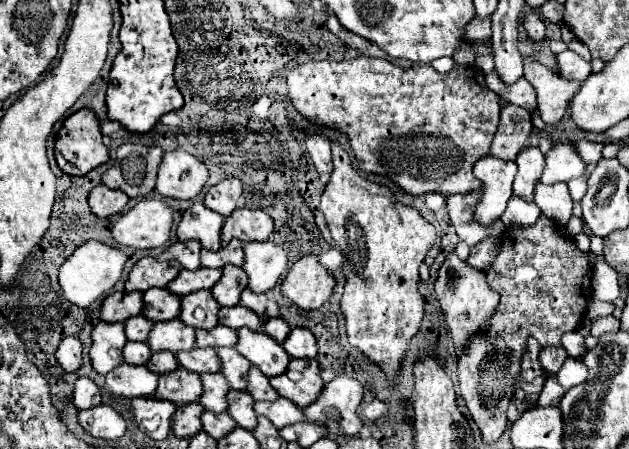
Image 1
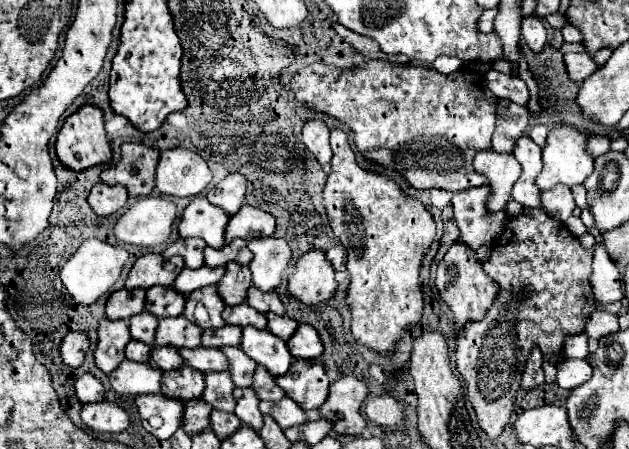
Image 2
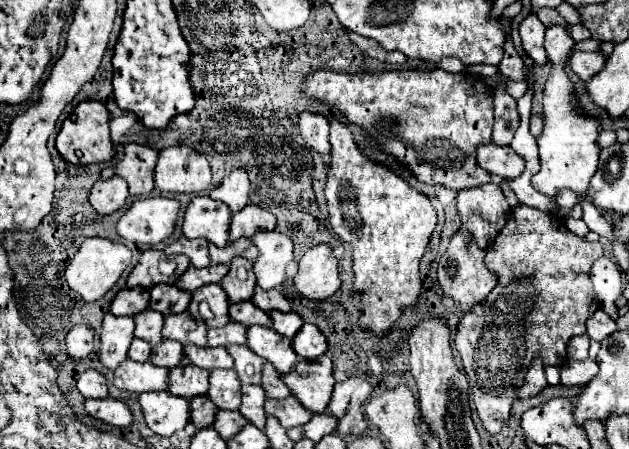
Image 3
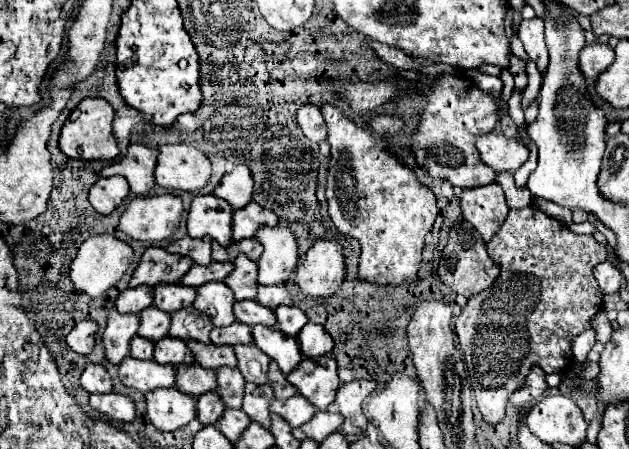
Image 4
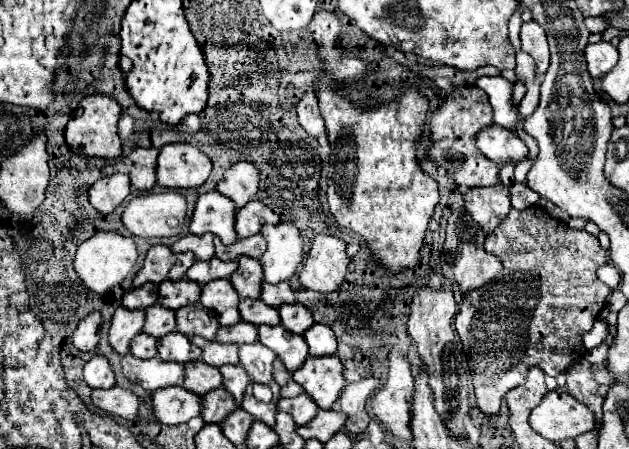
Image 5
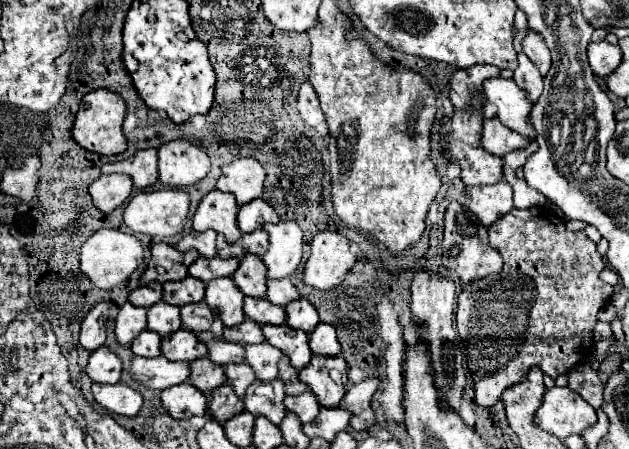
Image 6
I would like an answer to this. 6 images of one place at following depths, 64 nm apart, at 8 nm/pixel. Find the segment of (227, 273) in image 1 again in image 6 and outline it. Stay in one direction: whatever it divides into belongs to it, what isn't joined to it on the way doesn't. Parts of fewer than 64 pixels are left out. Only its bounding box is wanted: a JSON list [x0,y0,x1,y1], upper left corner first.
[232,256,266,298]

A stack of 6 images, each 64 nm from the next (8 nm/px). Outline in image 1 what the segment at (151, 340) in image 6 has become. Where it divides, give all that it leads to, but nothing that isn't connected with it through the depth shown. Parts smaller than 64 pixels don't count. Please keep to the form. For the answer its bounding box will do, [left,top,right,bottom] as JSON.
[122,342,152,364]

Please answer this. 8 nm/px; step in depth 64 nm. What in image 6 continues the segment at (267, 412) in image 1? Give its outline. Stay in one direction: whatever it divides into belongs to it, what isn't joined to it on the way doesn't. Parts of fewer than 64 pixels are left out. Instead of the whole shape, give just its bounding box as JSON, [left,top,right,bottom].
[284,390,320,424]

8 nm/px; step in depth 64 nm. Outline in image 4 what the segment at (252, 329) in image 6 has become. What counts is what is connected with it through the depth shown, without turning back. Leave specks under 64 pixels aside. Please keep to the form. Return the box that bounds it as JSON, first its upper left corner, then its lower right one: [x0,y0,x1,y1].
[210,322,252,346]

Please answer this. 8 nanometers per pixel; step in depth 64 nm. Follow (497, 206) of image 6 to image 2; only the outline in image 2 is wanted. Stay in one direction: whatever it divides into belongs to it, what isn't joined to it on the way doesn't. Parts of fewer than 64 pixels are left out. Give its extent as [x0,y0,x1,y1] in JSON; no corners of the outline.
[452,184,508,248]

